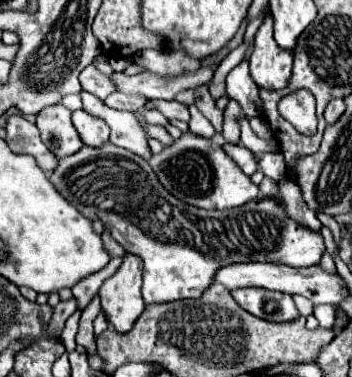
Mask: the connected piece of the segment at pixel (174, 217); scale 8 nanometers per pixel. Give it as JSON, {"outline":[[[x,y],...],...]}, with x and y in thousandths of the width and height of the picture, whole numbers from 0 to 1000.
{"outline":[[[295,379],[290,390],[233,390],[222,406],[170,422],[165,443],[142,464],[142,485],[182,528],[193,528],[233,570],[244,570],[244,581],[273,570],[361,668],[386,671],[409,687],[403,788],[415,809],[489,793],[557,793],[597,761],[608,724],[653,698],[767,692],[852,714],[898,703],[920,666],[915,623],[830,586],[784,528],[733,528],[648,560],[585,560],[545,549],[483,517],[483,507],[449,485],[449,469],[438,464],[438,448],[420,438],[420,427],[358,395],[324,390],[318,379]]]}

